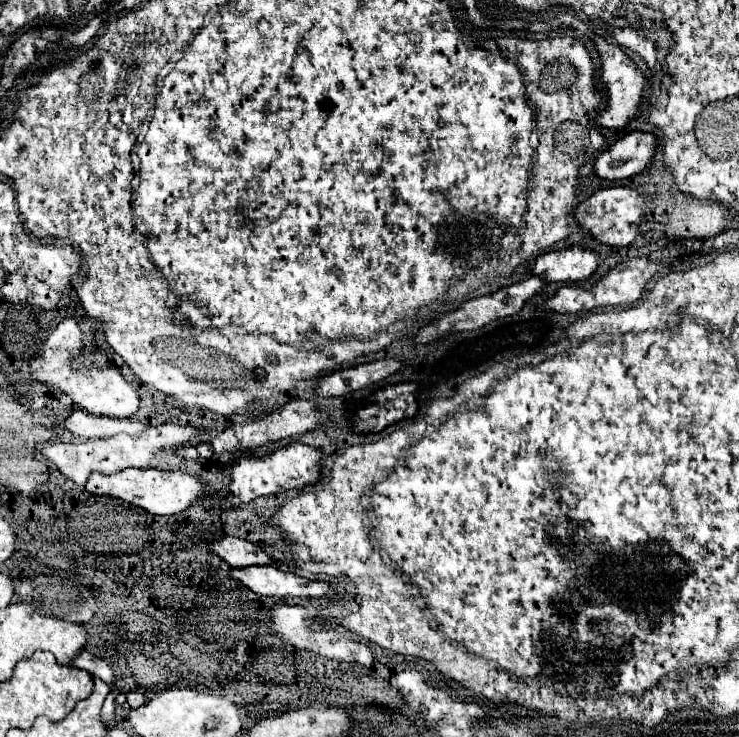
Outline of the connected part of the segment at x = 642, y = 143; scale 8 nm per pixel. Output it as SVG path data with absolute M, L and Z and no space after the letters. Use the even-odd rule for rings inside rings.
M630 132L596 158L594 170L600 178L622 180L646 172L652 166L658 140L646 132Z

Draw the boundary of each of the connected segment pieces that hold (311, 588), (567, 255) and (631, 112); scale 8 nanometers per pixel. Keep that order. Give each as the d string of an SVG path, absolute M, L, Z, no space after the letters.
M248 566L232 570L244 586L262 596L308 596L322 598L332 594L332 586L324 580L308 580L296 574L286 574L276 566Z
M572 246L556 252L546 252L534 262L532 274L548 282L578 282L590 278L600 264L600 256L592 248Z
M594 38L596 48L602 58L602 80L606 80L608 90L608 106L604 112L598 114L598 124L606 128L626 128L636 116L638 116L638 104L644 98L644 90L648 86L648 78L644 72L634 64L632 58L628 58L618 44L610 44L604 38Z

